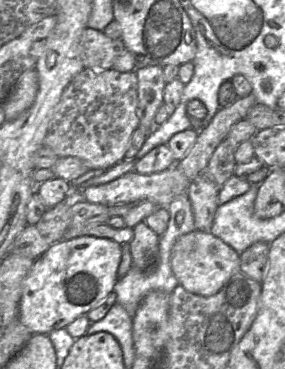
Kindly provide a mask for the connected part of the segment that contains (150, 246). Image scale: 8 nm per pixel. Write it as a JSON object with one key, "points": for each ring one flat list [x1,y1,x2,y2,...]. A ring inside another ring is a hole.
{"points":[[145,221,137,223,132,229,133,237,128,243,132,266,143,273,151,273,159,264,159,235]]}

